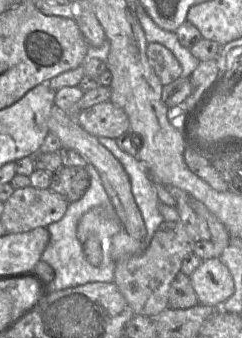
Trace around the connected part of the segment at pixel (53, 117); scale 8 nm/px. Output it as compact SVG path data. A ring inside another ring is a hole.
M55 104L50 112L48 127L49 132L59 138L63 148L76 151L87 161L87 163L90 163L97 169L103 187L113 204L123 229L135 240L143 241L146 236L146 227L132 194L129 176L121 162L99 143L98 138L87 133L74 117L67 115Z

